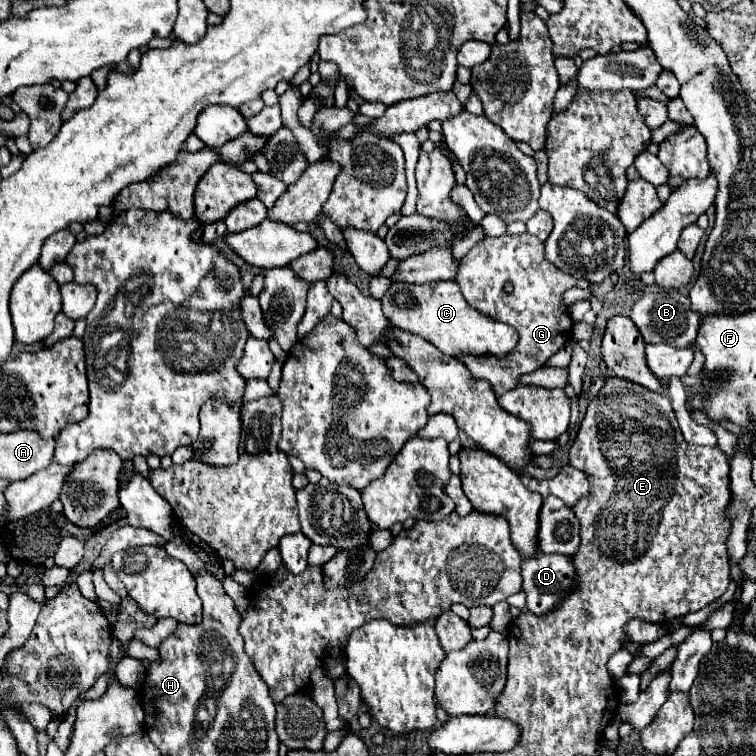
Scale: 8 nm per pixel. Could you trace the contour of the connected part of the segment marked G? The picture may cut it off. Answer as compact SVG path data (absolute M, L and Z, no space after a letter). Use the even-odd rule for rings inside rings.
M503 234L499 238L485 238L477 246L473 246L459 264L457 284L461 286L461 292L465 300L477 308L479 312L487 314L493 320L501 320L509 326L513 326L519 332L519 344L515 352L511 352L505 358L485 356L459 356L459 360L465 362L469 372L477 380L487 380L495 394L501 396L509 388L517 386L517 380L521 374L533 372L571 340L573 322L569 316L569 310L565 308L561 296L571 286L587 288L587 280L577 280L567 272L561 272L553 264L549 264L543 256L543 242L537 236L531 234ZM505 282L513 284L513 292L507 294L503 290Z

